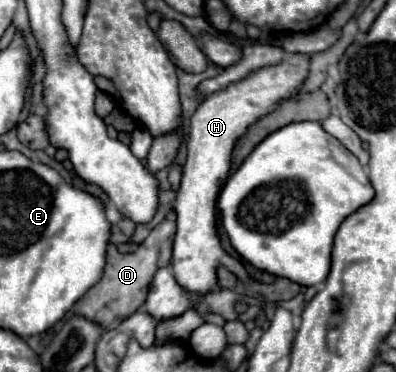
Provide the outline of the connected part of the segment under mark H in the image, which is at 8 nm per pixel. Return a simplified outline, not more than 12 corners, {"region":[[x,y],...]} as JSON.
{"region":[[302,53],[194,111],[176,193],[172,273],[190,295],[216,267],[254,281],[216,231],[230,151],[308,73]]}

